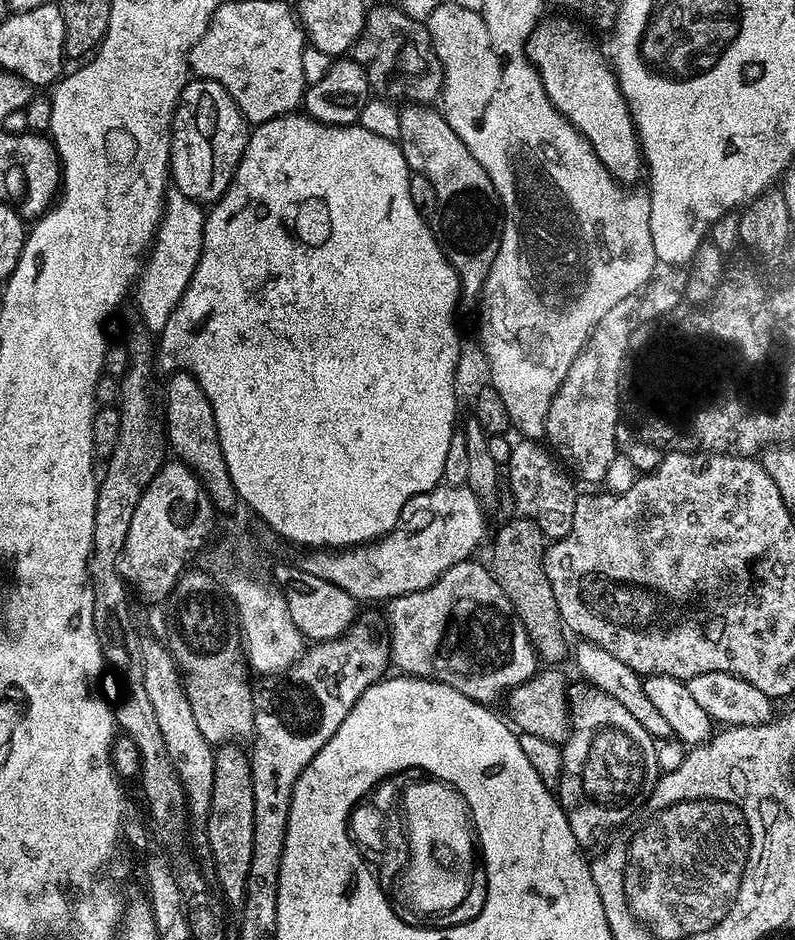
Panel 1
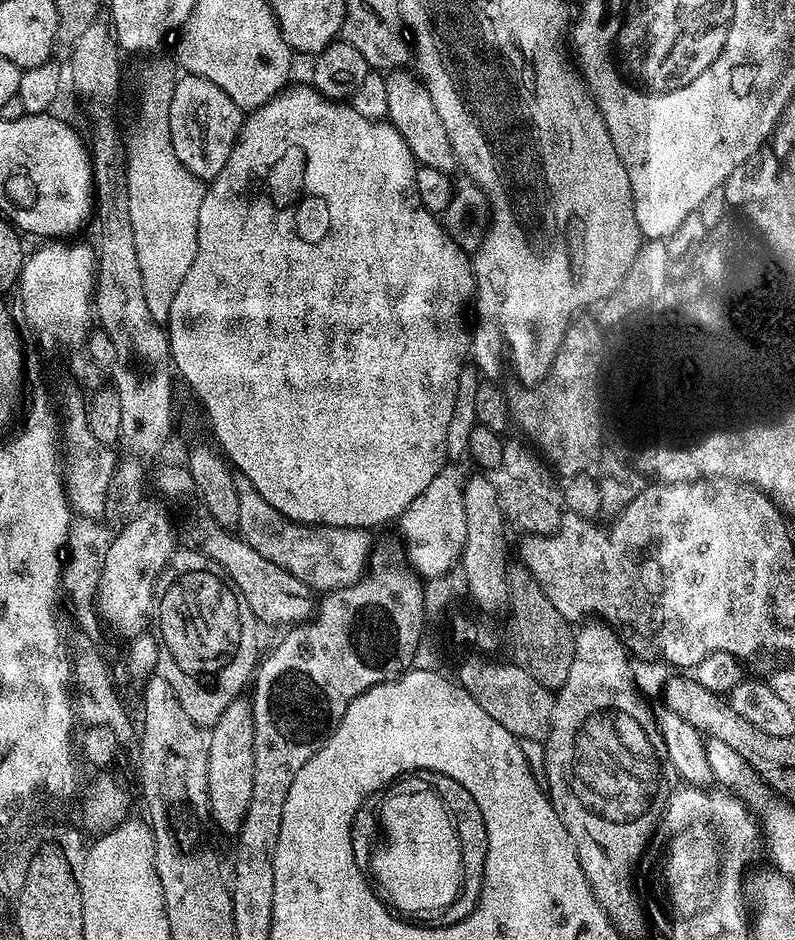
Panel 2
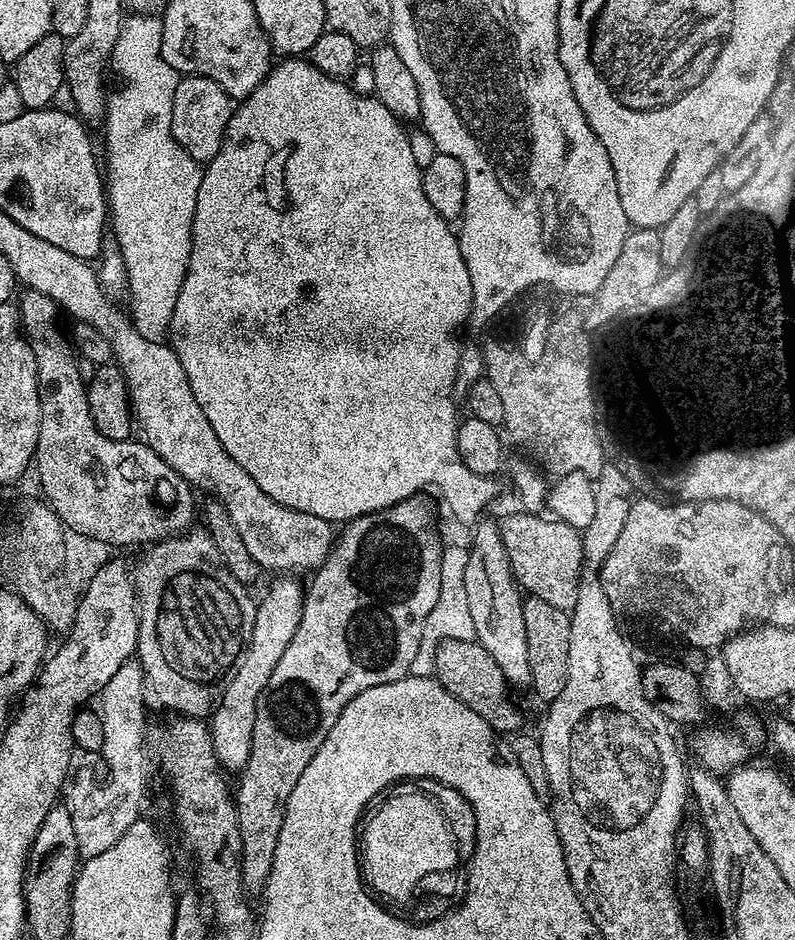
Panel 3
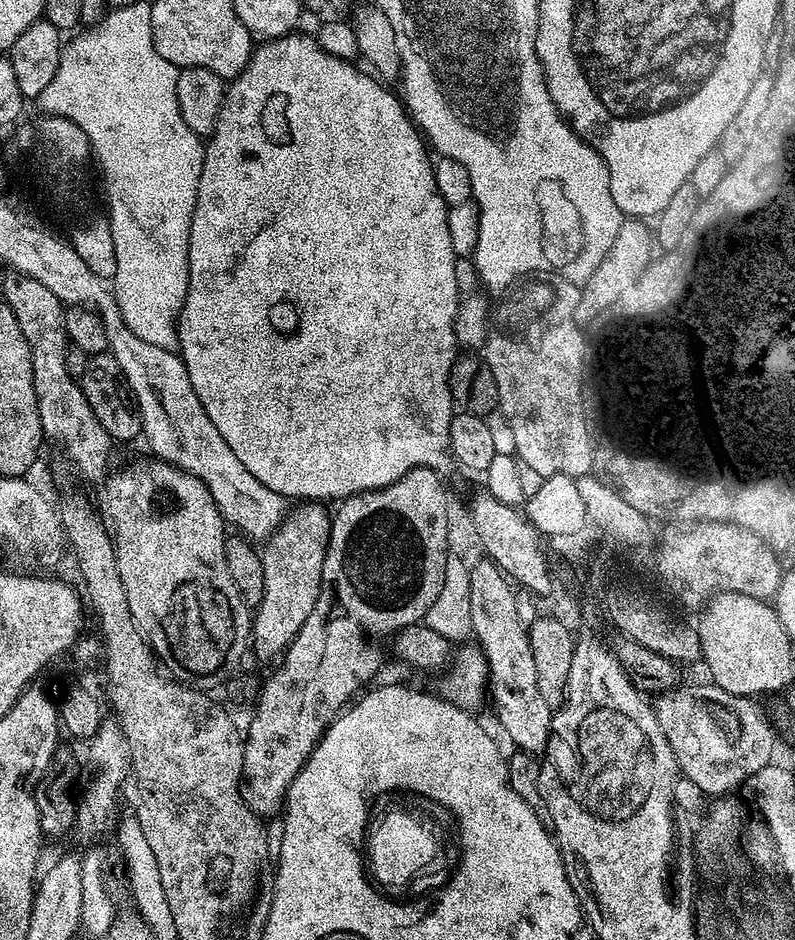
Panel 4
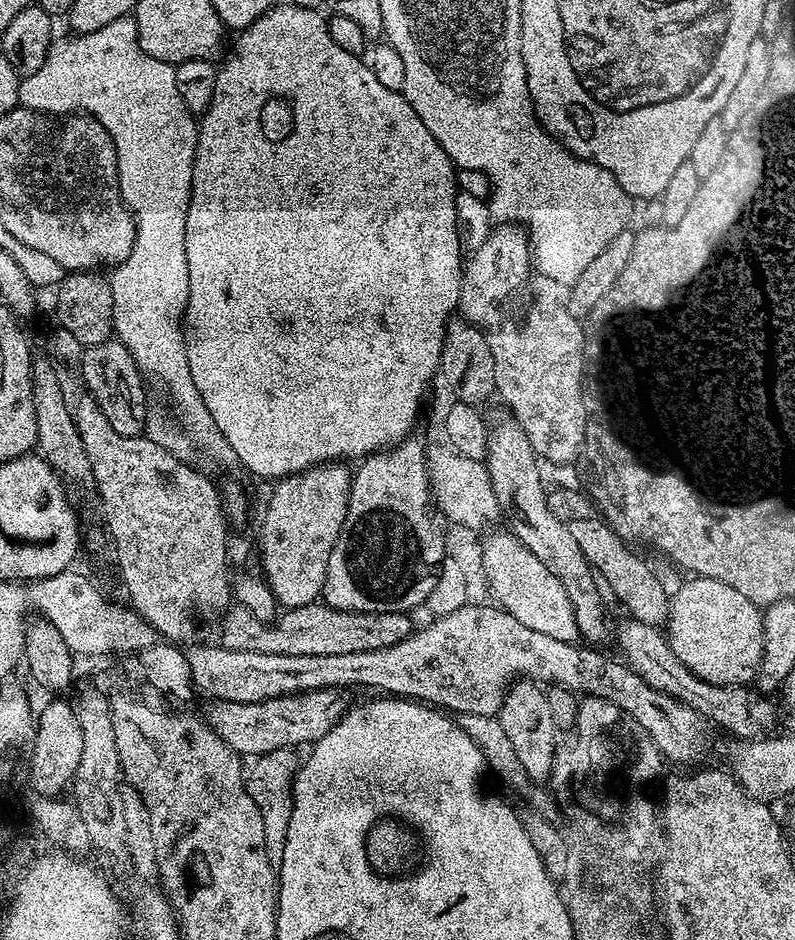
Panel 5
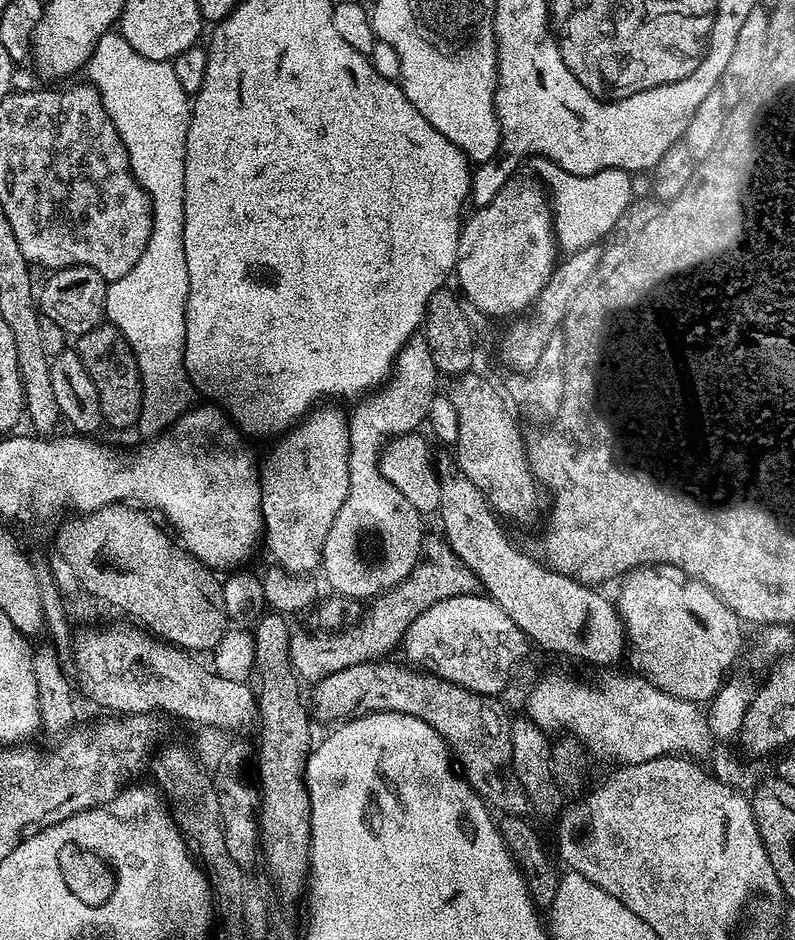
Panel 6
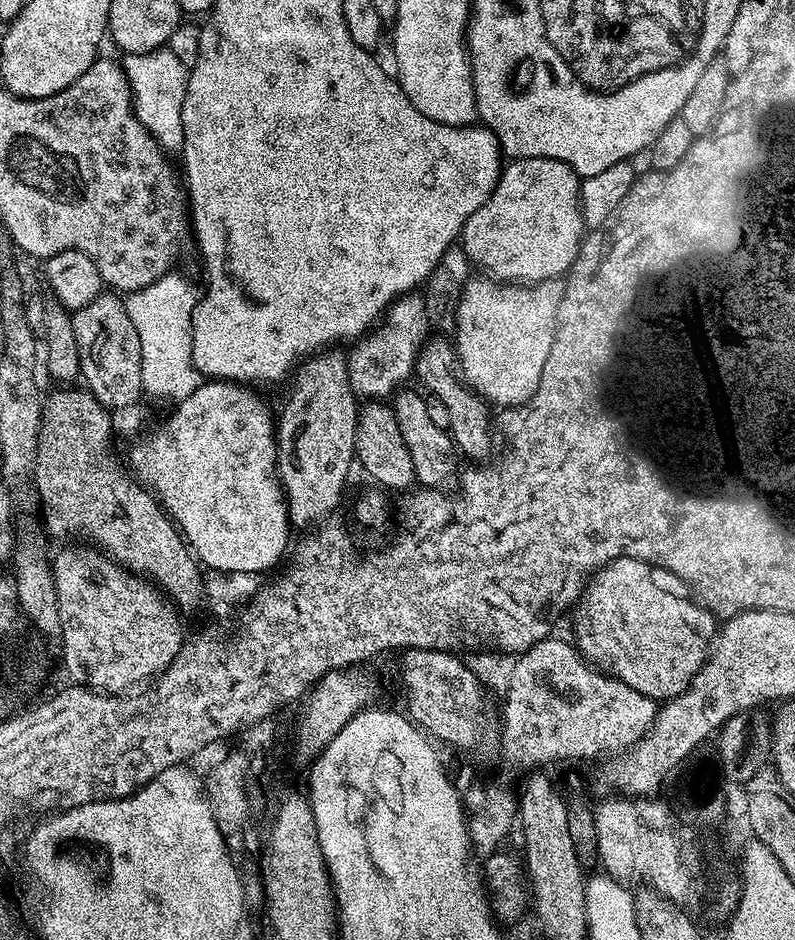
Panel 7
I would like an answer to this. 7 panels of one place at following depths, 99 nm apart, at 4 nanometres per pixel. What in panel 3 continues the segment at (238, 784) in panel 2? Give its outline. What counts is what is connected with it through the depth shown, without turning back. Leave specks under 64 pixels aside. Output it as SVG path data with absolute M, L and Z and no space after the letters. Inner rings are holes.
M284 574L268 588L268 593L264 597L259 597L256 605L256 617L254 618L254 630L250 630L250 638L246 650L236 667L234 678L226 686L222 698L210 713L210 727L212 730L212 741L214 742L214 752L218 758L221 769L230 771L233 774L239 773L248 765L250 758L250 746L254 738L254 718L258 710L258 698L262 690L266 690L266 682L270 682L270 674L274 674L274 666L278 666L278 661L282 659L282 654L286 654L286 646L290 646L290 638L294 638L298 630L298 622L302 622L302 610L304 609L305 585L299 584L299 579L291 575Z

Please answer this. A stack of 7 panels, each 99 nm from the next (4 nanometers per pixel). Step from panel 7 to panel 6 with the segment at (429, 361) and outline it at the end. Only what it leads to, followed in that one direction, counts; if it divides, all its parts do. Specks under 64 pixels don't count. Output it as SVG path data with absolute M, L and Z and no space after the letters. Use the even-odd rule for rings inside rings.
M476 370L457 375L452 385L446 388L454 410L458 410L458 438L454 445L459 475L465 476L482 494L488 497L492 511L505 521L532 520L536 516L536 507L540 496L536 493L538 481L528 464L528 450L525 433L520 433L505 393L500 392Z

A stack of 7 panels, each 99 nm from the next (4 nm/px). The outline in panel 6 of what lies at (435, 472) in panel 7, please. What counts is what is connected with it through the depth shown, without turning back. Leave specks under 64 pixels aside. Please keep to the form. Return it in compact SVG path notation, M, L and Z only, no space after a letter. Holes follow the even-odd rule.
M440 476L440 507L438 517L444 523L444 532L448 535L447 547L455 552L465 564L472 575L483 586L487 595L518 622L529 639L536 645L541 644L552 652L562 652L566 656L577 656L580 660L589 660L592 664L616 664L626 652L626 633L624 619L620 617L620 609L612 604L600 592L595 592L595 587L576 580L573 576L563 576L548 567L547 563L535 560L528 552L523 552L514 541L508 537L508 532L503 528L501 517L492 511L488 497L474 486L465 476Z

